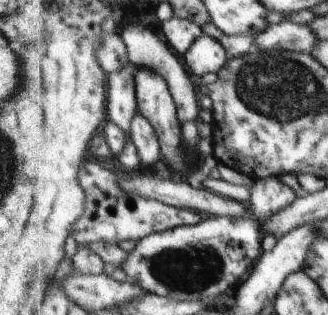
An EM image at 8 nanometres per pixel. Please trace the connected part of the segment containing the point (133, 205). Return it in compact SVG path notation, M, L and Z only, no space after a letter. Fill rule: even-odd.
M93 158L92 162L86 162L86 166L82 166L81 174L81 185L85 187L87 203L85 212L74 224L72 232L80 247L93 245L101 240L114 244L120 244L122 240L141 241L152 234L182 226L194 226L205 218L197 210L170 206L161 199L126 194L126 190L121 190L120 186L122 177L104 168Z

